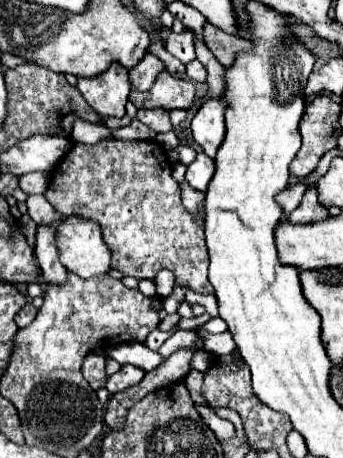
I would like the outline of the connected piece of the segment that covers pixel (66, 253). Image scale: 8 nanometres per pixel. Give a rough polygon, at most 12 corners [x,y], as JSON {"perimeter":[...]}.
{"perimeter":[[95,221],[59,227],[61,263],[83,279],[107,275],[111,249]]}

